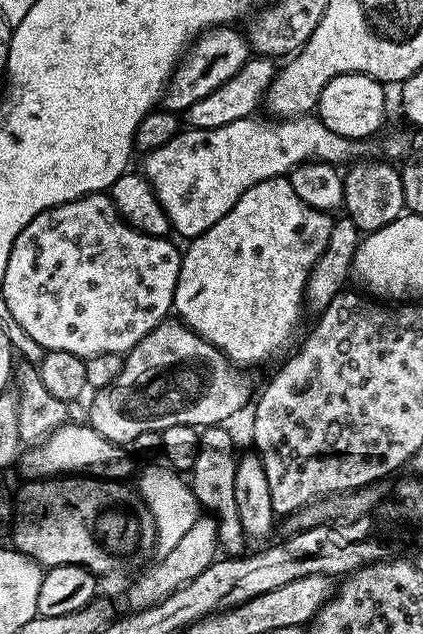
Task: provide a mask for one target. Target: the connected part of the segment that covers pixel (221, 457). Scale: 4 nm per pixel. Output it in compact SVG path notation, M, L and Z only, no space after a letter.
M225 425L207 426L201 431L198 455L192 471L192 489L198 498L199 507L206 506L211 515L218 519L218 541L226 544L233 538L243 541L246 538L240 524L240 512L236 512L236 468L238 458L234 454L234 438L226 431Z

